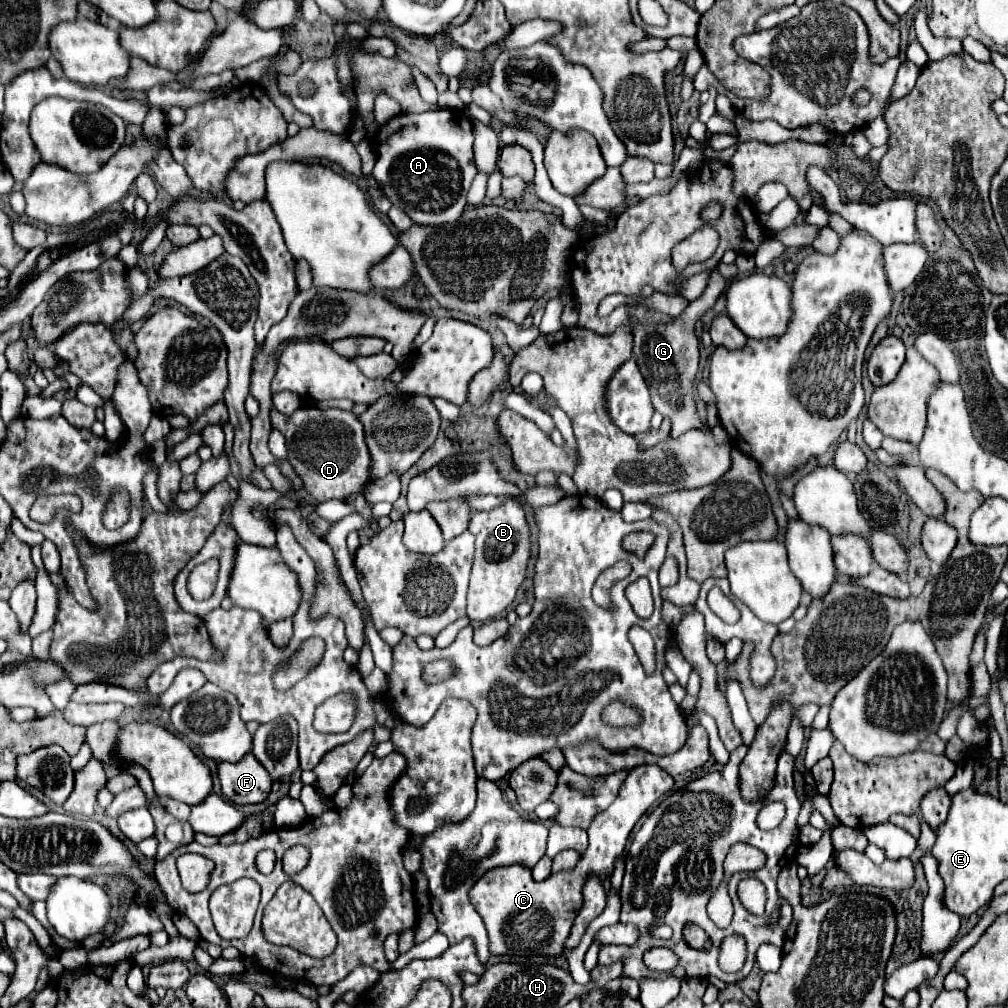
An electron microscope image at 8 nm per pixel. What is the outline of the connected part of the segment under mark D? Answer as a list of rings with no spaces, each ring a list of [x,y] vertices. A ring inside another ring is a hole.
[[[301,408],[293,416],[285,416],[273,410],[271,426],[287,438],[289,462],[317,502],[349,498],[367,486],[371,476],[371,454],[365,442],[363,424],[355,414],[339,408]]]

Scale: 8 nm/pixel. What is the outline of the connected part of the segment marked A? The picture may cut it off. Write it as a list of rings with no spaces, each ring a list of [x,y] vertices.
[[[441,108],[423,114],[399,114],[391,118],[377,132],[377,156],[379,158],[373,168],[377,186],[395,206],[403,208],[415,224],[447,224],[459,220],[467,204],[471,182],[477,176],[473,158],[473,124],[463,110]]]

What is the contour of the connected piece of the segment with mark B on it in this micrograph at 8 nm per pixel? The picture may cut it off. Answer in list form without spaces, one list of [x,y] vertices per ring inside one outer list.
[[[507,498],[503,504],[487,512],[473,512],[469,532],[477,538],[477,550],[467,596],[467,616],[471,622],[483,624],[497,618],[513,604],[515,594],[527,574],[527,564],[531,558],[531,532],[525,512],[515,498]]]

